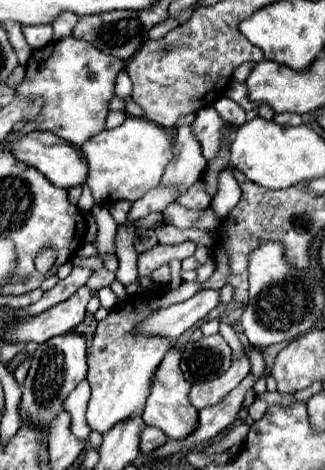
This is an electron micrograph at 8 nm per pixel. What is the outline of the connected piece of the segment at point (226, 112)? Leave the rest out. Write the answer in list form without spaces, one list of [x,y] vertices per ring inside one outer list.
[[[220,96],[220,98],[214,102],[214,108],[218,110],[218,114],[220,114],[226,122],[234,124],[236,128],[238,128],[240,124],[244,124],[246,112],[244,112],[234,100],[230,100],[230,98],[226,98],[226,96]]]

